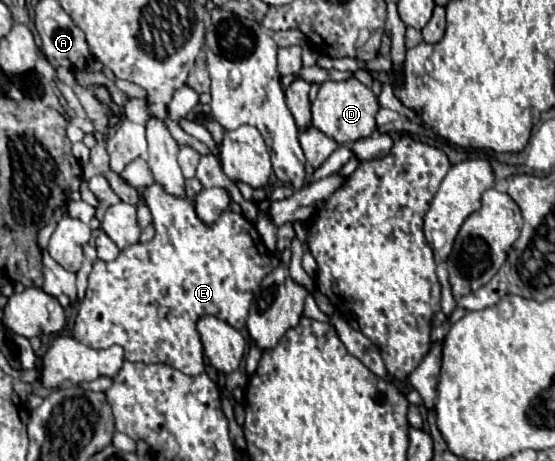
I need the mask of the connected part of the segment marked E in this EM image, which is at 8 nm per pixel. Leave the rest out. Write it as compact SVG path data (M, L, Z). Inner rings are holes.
M153 183L145 187L143 199L153 215L155 237L149 243L135 243L119 253L111 263L95 261L89 275L89 289L79 307L73 337L87 347L107 349L111 345L121 345L125 349L127 361L141 363L165 363L185 375L199 375L203 365L203 345L195 329L197 317L215 315L227 321L235 329L245 327L249 305L253 299L251 291L257 291L261 279L271 273L271 253L265 249L261 237L255 231L255 225L249 223L243 215L225 211L215 225L203 225L193 209L193 203L165 193L161 185ZM157 307L169 307L169 313L163 321L157 317Z

